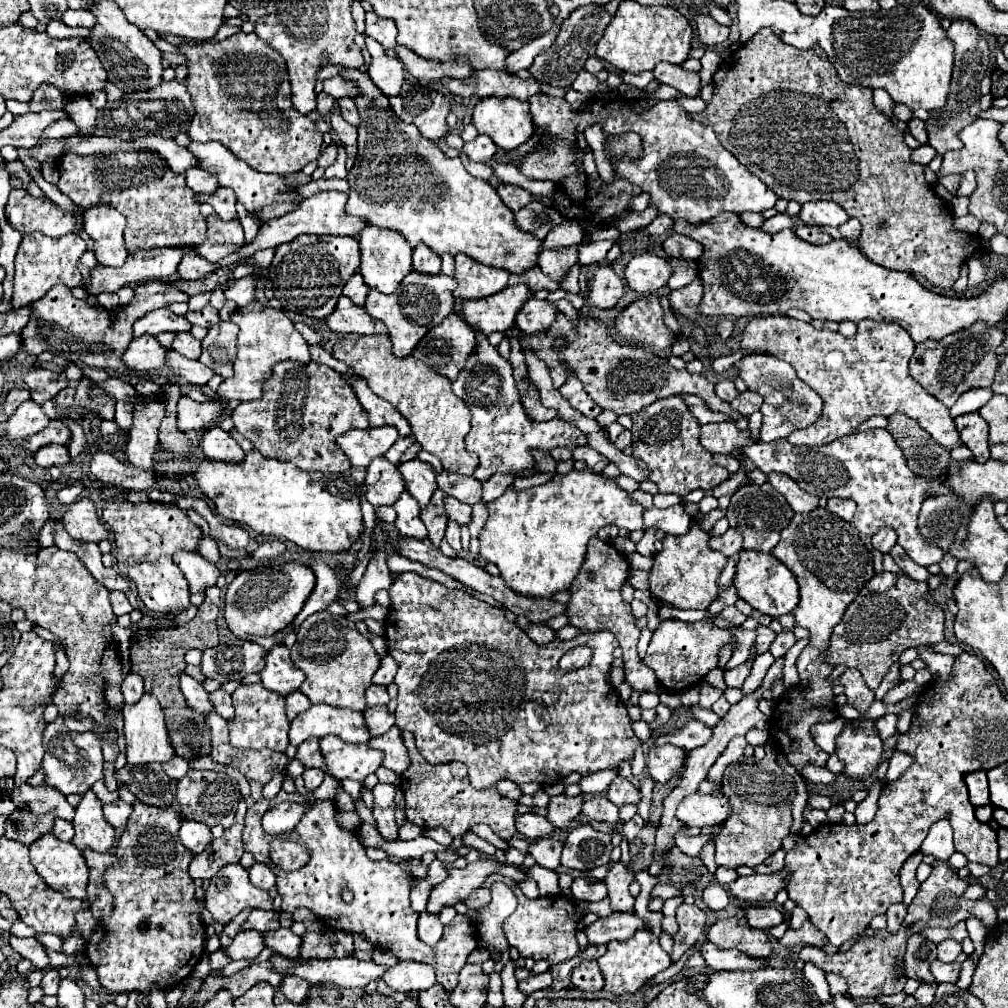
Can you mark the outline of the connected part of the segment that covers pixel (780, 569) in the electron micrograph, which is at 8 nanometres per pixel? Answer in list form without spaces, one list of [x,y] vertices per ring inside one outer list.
[[[741,550],[733,584],[741,600],[751,604],[761,614],[767,614],[773,618],[779,618],[781,614],[789,614],[799,602],[799,586],[795,582],[793,572],[785,564],[781,564],[773,554],[767,554],[767,552]]]

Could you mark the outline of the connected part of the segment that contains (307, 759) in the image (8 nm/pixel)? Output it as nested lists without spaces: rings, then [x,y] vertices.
[[[309,738],[307,742],[303,742],[299,746],[297,758],[307,766],[307,768],[321,768],[325,774],[329,774],[325,770],[325,760],[321,758],[321,748],[319,748],[319,738]]]

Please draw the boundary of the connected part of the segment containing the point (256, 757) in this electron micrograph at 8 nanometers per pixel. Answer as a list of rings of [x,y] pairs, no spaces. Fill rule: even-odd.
[[[207,714],[207,724],[213,732],[213,752],[211,758],[219,764],[235,766],[247,780],[257,780],[261,784],[269,782],[273,774],[285,772],[289,758],[273,750],[237,750],[229,746],[229,728],[219,714]]]

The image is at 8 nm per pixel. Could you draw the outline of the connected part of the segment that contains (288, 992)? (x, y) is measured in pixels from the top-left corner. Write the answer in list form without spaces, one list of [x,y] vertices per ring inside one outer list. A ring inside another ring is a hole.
[[[285,976],[285,978],[283,978],[283,984],[279,986],[279,990],[281,990],[293,1004],[301,1004],[301,1002],[307,998],[309,988],[311,988],[311,984],[305,982],[303,978],[297,978],[297,976]]]

